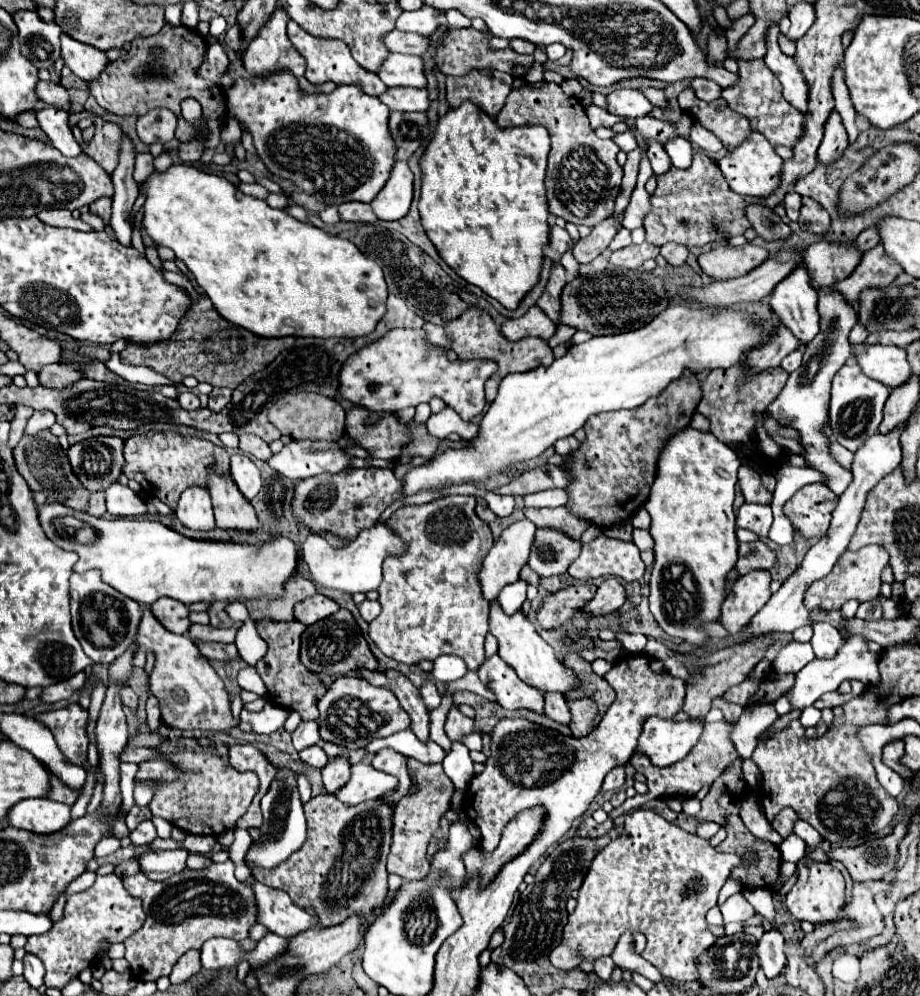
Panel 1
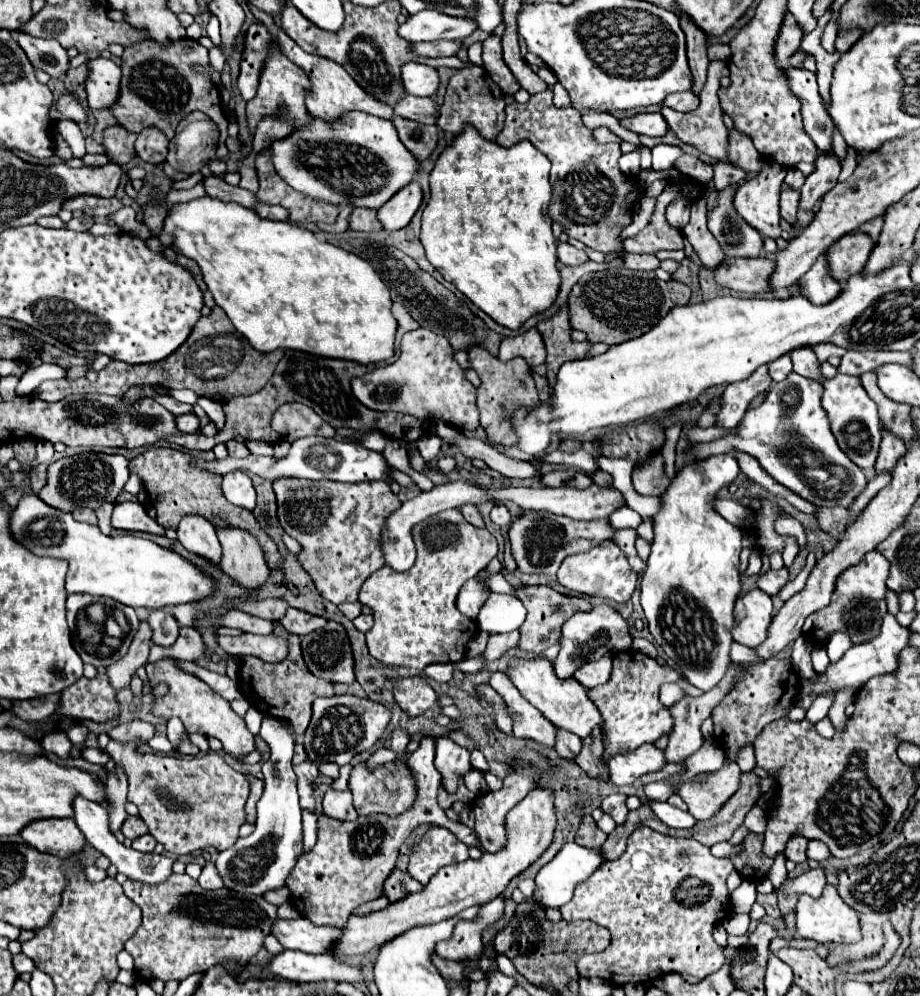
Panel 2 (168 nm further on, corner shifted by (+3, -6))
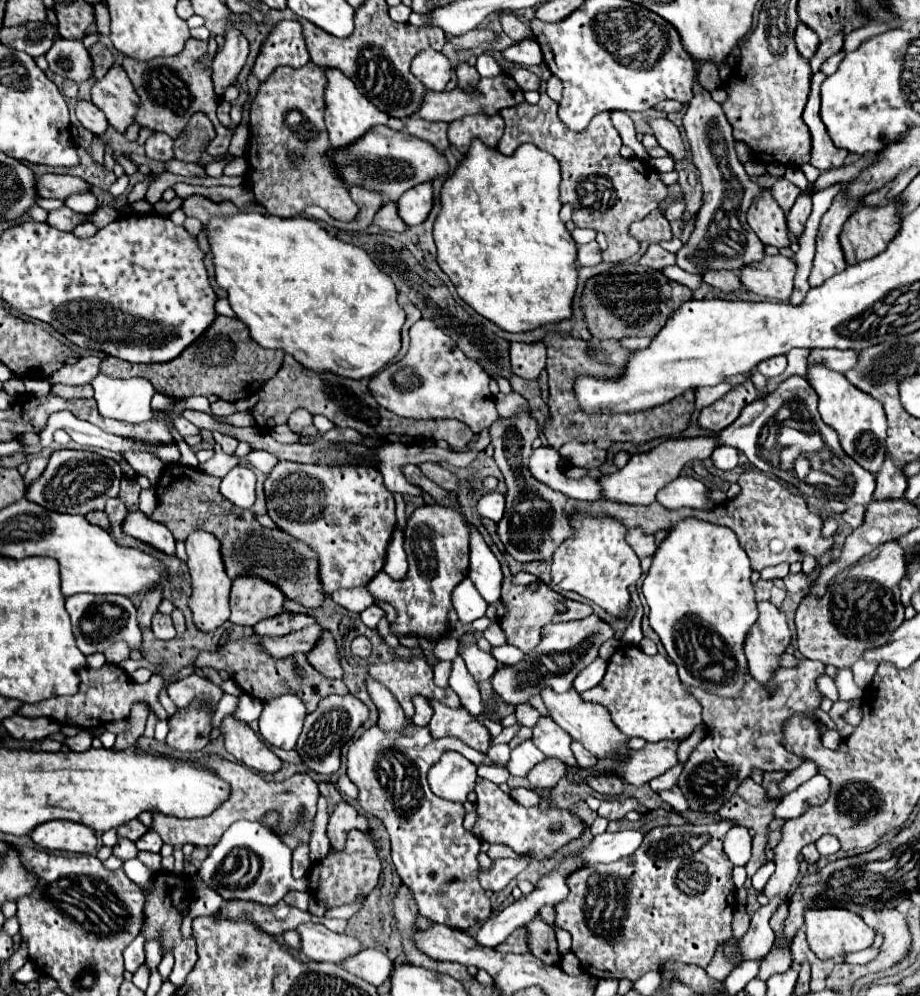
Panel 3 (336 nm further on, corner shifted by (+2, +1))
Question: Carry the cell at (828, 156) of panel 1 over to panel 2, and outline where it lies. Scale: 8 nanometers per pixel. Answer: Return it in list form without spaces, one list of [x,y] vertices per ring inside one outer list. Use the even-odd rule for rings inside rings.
[[[820,153],[814,161],[814,173],[810,173],[800,189],[800,209],[812,209],[814,203],[824,197],[838,181],[840,161],[836,153]]]

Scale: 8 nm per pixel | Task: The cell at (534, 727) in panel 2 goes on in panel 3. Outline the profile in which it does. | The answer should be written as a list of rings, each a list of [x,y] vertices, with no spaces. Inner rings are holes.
[[[541,718],[533,728],[533,744],[549,758],[559,758],[567,766],[577,766],[577,760],[571,752],[571,740],[569,734],[563,728],[557,728],[557,724],[551,718]]]

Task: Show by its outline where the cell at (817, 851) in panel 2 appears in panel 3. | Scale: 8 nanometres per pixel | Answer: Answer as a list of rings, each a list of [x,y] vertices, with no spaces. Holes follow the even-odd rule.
[[[821,836],[817,842],[815,842],[817,850],[821,856],[831,856],[831,854],[837,854],[839,852],[839,840],[835,836]]]

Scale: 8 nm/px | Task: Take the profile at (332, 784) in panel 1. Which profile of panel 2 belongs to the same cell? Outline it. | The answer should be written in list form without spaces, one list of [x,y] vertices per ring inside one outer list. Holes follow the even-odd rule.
[[[328,789],[324,795],[324,801],[322,801],[322,807],[328,817],[336,817],[342,821],[346,821],[346,819],[352,821],[358,817],[352,807],[352,793],[348,789],[344,789],[344,791]]]

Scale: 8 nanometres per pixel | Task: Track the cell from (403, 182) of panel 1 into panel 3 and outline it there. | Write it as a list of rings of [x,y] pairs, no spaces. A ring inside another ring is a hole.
[[[419,184],[417,188],[411,188],[397,200],[397,206],[399,206],[399,216],[405,220],[405,224],[417,226],[425,222],[433,208],[431,184]]]

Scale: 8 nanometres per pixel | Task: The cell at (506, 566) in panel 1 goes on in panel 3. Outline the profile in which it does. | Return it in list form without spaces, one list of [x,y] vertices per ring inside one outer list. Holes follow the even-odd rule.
[[[467,578],[457,584],[451,600],[453,600],[453,606],[455,606],[455,610],[459,614],[459,620],[463,624],[469,624],[469,622],[485,616],[487,602],[481,598],[481,594],[473,586],[473,582],[467,580]]]

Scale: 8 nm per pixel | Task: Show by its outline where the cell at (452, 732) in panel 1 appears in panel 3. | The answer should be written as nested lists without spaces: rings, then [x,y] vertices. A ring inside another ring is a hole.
[[[445,752],[439,758],[439,762],[429,770],[429,786],[431,786],[433,794],[443,800],[453,800],[453,802],[461,802],[461,804],[467,800],[467,794],[475,788],[475,780],[477,780],[475,764],[471,764],[465,756],[461,756],[457,752]]]

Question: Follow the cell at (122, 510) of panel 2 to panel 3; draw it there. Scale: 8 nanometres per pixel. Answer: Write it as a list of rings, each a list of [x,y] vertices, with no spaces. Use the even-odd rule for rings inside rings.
[[[129,512],[125,518],[125,524],[123,524],[123,532],[133,536],[135,540],[141,540],[141,542],[153,546],[155,550],[159,550],[167,556],[175,554],[175,538],[169,532],[169,528],[153,522],[143,512]]]

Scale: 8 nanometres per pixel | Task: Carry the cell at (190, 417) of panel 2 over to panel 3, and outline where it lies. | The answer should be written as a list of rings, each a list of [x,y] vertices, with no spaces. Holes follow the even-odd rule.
[[[177,416],[177,418],[173,420],[173,424],[175,424],[177,432],[179,432],[183,438],[185,438],[185,436],[191,436],[191,434],[199,434],[199,428],[193,426],[189,420],[185,420],[183,416]]]

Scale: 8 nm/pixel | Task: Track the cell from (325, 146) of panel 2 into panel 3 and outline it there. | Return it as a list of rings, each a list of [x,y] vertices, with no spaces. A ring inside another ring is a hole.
[[[385,126],[371,128],[371,132],[367,132],[361,140],[345,150],[335,150],[335,160],[339,174],[347,184],[373,188],[391,200],[397,200],[403,192],[417,184],[431,182],[439,176],[447,176],[449,172],[449,164],[437,148],[425,140],[409,136],[407,132],[393,132]]]

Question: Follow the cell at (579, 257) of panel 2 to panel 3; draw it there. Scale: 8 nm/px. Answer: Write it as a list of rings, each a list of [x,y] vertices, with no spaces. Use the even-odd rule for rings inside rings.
[[[597,242],[579,246],[579,254],[577,254],[577,262],[581,266],[597,266],[601,262],[601,248]]]

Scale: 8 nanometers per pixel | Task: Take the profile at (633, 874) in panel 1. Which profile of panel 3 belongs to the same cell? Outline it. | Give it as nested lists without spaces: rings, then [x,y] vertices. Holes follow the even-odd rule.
[[[715,822],[715,824],[701,824],[701,826],[661,826],[661,828],[653,828],[645,834],[645,840],[641,844],[641,848],[637,848],[637,852],[633,852],[629,858],[621,858],[617,862],[611,864],[591,864],[587,868],[579,868],[575,872],[571,872],[567,876],[567,886],[569,886],[569,896],[561,902],[555,904],[555,926],[563,928],[571,934],[573,938],[573,948],[571,952],[579,958],[583,972],[587,972],[589,976],[595,978],[629,978],[629,980],[637,980],[641,978],[645,972],[649,970],[657,970],[665,960],[677,960],[683,964],[695,964],[701,968],[707,968],[707,964],[711,962],[715,948],[729,940],[733,936],[733,928],[731,928],[731,920],[733,920],[733,912],[737,908],[737,900],[735,900],[735,884],[731,878],[731,868],[733,864],[729,862],[727,854],[723,852],[723,840],[725,834],[729,832],[731,824],[729,822]]]

